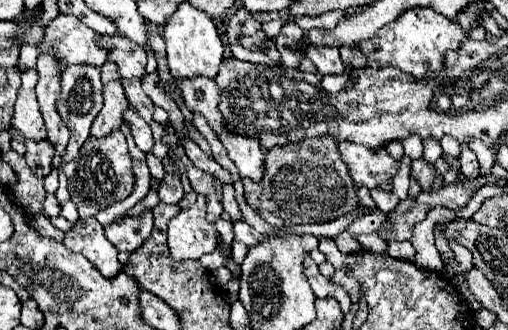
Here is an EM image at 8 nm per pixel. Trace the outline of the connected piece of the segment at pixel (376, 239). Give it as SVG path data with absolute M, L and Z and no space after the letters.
M375 232L371 234L360 234L356 238L363 250L372 250L372 252L378 253L387 251L387 243Z

